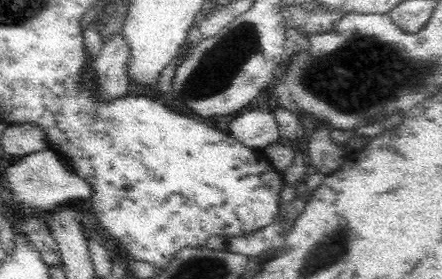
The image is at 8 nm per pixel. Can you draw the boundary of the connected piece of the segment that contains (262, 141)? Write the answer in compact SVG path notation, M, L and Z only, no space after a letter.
M249 107L234 115L229 133L242 144L263 150L281 137L276 117L267 108Z

